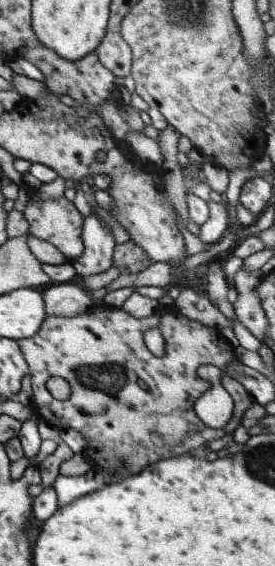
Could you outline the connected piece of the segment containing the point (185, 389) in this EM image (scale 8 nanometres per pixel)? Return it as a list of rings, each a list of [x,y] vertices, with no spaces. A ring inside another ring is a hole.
[[[121,307],[113,308],[112,311],[87,311],[74,316],[47,316],[45,321],[41,324],[40,331],[36,335],[33,335],[31,338],[19,339],[16,343],[19,345],[21,354],[29,367],[33,389],[32,406],[35,408],[36,412],[45,419],[49,425],[53,425],[59,429],[75,429],[75,431],[79,431],[79,433],[85,437],[86,441],[86,446],[81,453],[89,459],[91,469],[96,471],[97,469],[101,469],[103,473],[111,473],[111,475],[107,475],[107,477],[111,477],[111,479],[117,477],[117,475],[121,477],[121,475],[127,475],[127,473],[139,473],[145,465],[149,465],[149,463],[153,463],[153,461],[159,461],[159,459],[167,459],[167,457],[177,455],[177,453],[187,453],[187,451],[191,451],[191,449],[195,448],[202,450],[203,446],[207,446],[214,439],[221,439],[221,437],[225,435],[232,434],[242,425],[241,419],[245,411],[255,403],[254,398],[246,391],[243,384],[239,383],[237,379],[233,379],[226,371],[228,364],[237,360],[235,349],[231,344],[223,337],[223,335],[221,335],[217,327],[207,326],[185,316],[173,317],[173,315],[151,315],[149,317],[137,318],[125,312]],[[152,327],[157,327],[157,329],[161,330],[161,334],[163,334],[163,338],[166,340],[166,354],[161,358],[155,357],[155,355],[147,349],[144,343],[143,333]],[[202,365],[213,365],[223,371],[220,378],[221,385],[223,385],[223,388],[231,395],[234,402],[232,419],[230,419],[222,428],[207,426],[207,424],[197,416],[194,410],[197,399],[199,399],[205,391],[208,391],[208,389],[211,388],[211,383],[197,374],[197,369]],[[51,377],[63,377],[63,379],[67,380],[69,387],[71,387],[71,396],[68,399],[65,399],[65,401],[54,399],[53,395],[45,388],[47,379],[51,379]]]

